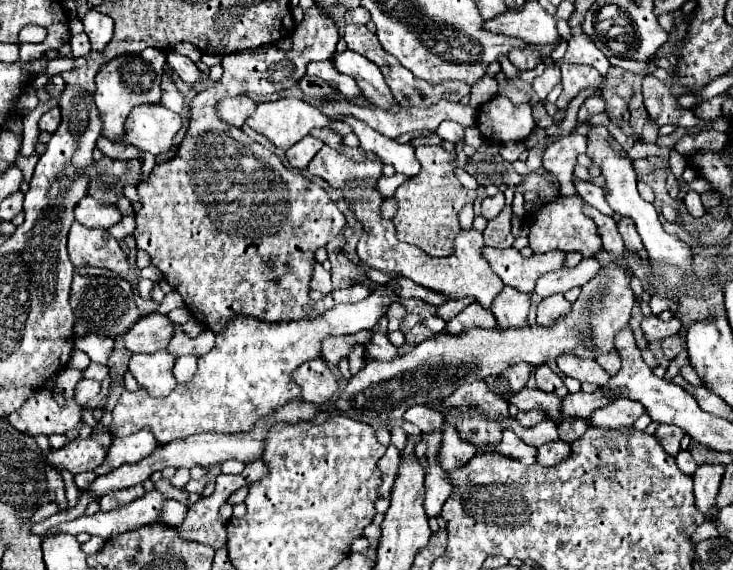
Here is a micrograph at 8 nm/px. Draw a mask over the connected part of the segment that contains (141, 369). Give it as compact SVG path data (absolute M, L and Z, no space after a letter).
M161 349L151 355L131 355L129 371L137 379L139 387L145 387L153 397L165 397L175 387L173 365L175 355Z

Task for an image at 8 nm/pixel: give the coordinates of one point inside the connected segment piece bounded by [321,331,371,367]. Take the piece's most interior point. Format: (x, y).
(335, 347)

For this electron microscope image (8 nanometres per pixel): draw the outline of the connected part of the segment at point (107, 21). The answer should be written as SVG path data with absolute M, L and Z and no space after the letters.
M93 9L83 17L83 25L85 25L85 33L91 41L91 49L103 51L113 37L113 19Z

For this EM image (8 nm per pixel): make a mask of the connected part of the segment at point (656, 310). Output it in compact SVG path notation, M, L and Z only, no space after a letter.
M653 295L653 297L651 297L649 307L651 307L651 313L653 313L653 315L659 315L659 313L665 311L665 309L669 309L669 311L675 311L675 309L677 309L677 305L675 305L673 301L663 299L663 297L659 297L659 295Z

